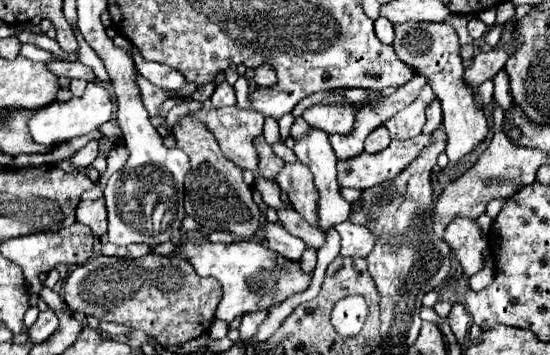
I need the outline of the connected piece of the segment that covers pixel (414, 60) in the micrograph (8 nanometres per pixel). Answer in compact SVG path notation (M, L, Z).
M407 22L395 26L395 42L393 48L397 56L415 68L421 76L429 78L429 84L443 108L443 126L447 132L447 148L445 154L449 162L459 162L465 154L469 154L483 138L487 136L487 120L483 110L479 110L473 102L473 92L465 86L463 78L463 64L459 58L459 40L455 30L449 24L431 24L431 22Z

